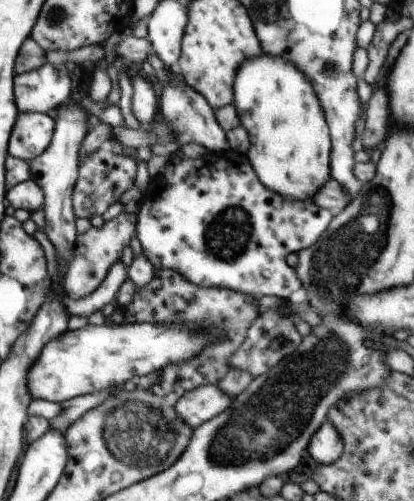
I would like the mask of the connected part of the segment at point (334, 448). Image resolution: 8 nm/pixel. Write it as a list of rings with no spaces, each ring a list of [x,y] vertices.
[[[329,420],[322,424],[322,428],[318,428],[317,434],[310,441],[308,451],[318,465],[332,464],[340,458],[343,442]]]

